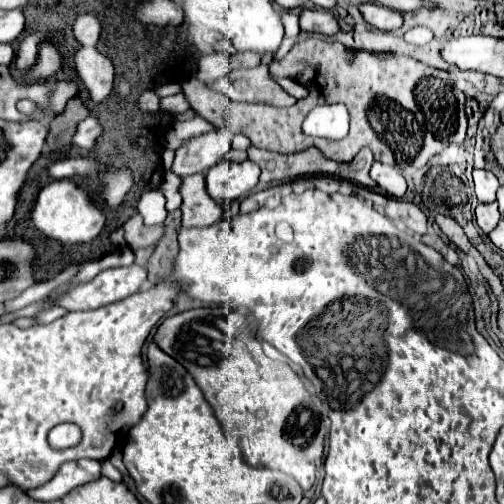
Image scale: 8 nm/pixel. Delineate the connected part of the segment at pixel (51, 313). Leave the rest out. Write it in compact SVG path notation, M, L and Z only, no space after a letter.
M52 307L52 309L48 309L48 311L38 313L38 315L36 315L36 319L38 319L38 323L40 323L40 325L44 325L44 323L50 323L50 321L56 321L56 319L64 317L66 313L68 313L68 311L66 311L66 309L62 309L62 307Z

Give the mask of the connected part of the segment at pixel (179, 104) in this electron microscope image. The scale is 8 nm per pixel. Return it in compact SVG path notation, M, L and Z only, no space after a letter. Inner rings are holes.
M176 93L170 97L160 99L160 109L166 113L186 113L190 109L190 103L186 101L184 93Z

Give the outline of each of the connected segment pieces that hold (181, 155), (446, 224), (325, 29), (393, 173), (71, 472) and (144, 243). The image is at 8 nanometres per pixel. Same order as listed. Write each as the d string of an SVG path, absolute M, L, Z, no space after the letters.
M222 127L192 137L176 149L172 171L180 177L202 173L204 169L210 169L216 163L220 163L230 151L230 147L232 147L230 133L228 129Z
M436 215L436 223L440 225L440 229L444 231L444 235L448 235L448 239L450 239L454 245L462 245L462 243L468 245L466 233L462 231L462 227L460 227L452 217L448 217L448 215Z
M304 9L300 15L300 27L310 33L320 33L320 35L336 35L340 31L340 25L336 17L328 11L318 11L318 9Z
M374 161L372 169L370 169L370 177L378 183L378 187L382 187L382 191L386 191L392 197L404 197L406 193L406 179L402 177L402 173L396 167L384 165Z
M80 459L80 461L68 461L62 463L56 475L42 487L28 491L30 497L40 501L56 501L68 495L74 487L84 485L92 479L100 477L100 463L92 459Z
M136 213L136 215L132 215L124 223L124 231L126 231L126 243L132 249L152 247L152 245L156 245L162 239L162 235L164 235L164 223L158 223L158 225L148 227L148 225L144 225L142 215Z

